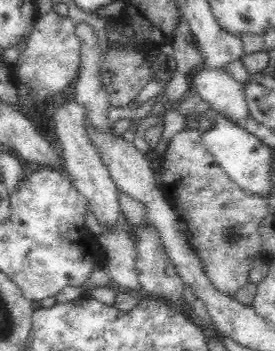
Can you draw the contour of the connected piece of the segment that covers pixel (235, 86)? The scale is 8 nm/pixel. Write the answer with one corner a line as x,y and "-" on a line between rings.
221,68
200,69
192,79
192,91
238,125
243,126
249,114
242,83

